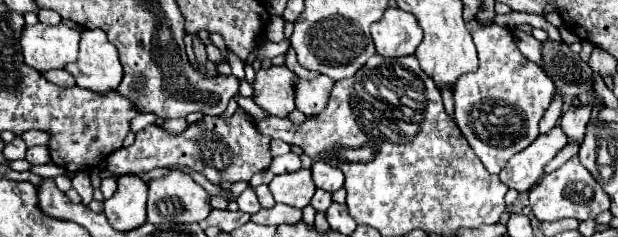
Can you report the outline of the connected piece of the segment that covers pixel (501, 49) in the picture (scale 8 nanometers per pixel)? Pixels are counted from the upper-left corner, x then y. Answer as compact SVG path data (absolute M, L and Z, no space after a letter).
M488 24L488 26L480 26L472 32L474 44L478 48L478 60L480 66L476 72L472 74L464 74L456 80L454 84L454 118L456 124L460 126L462 134L466 136L468 144L472 146L472 150L476 152L476 156L482 160L482 164L486 166L486 170L490 174L500 174L500 170L506 166L506 162L518 154L520 150L524 150L526 146L530 146L538 132L538 122L542 118L542 114L546 112L548 104L552 102L554 96L554 82L546 76L546 72L530 62L518 48L512 32L504 26L498 24Z

